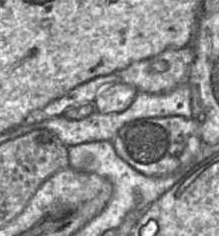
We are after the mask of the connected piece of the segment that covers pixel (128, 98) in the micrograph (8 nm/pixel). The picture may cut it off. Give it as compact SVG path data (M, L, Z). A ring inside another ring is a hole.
M126 83L107 84L94 100L95 110L101 114L121 113L134 101L137 90Z

